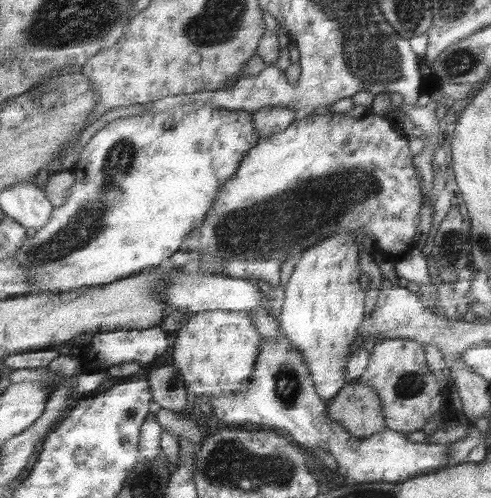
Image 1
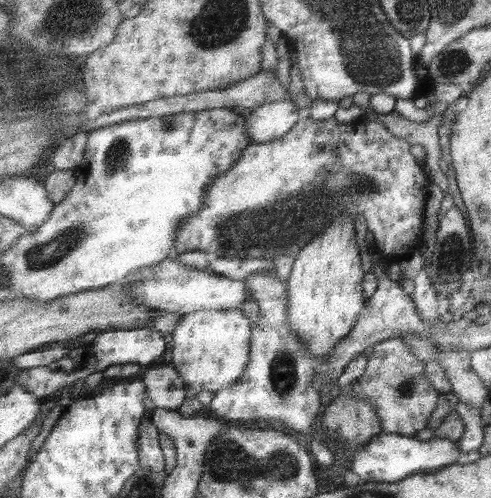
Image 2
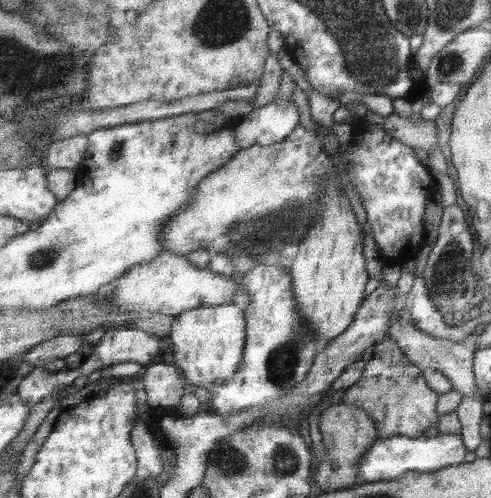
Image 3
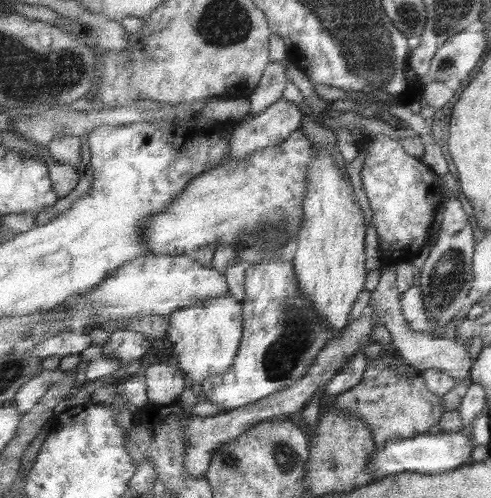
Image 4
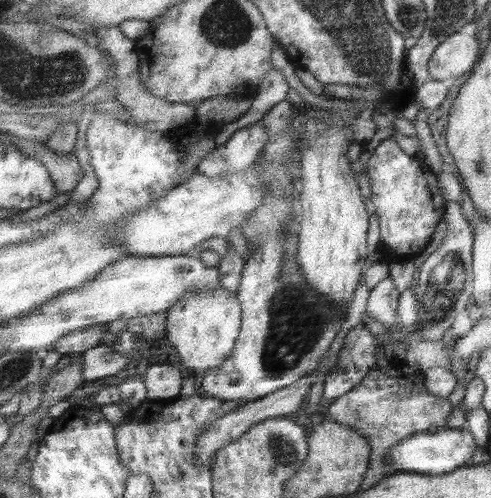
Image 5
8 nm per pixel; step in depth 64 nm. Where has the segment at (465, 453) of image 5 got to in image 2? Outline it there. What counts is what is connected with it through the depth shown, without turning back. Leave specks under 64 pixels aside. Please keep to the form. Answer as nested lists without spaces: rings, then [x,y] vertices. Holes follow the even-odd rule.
[[[383,434],[375,438],[367,448],[361,448],[361,454],[353,454],[353,474],[361,478],[361,482],[399,482],[413,474],[435,474],[457,462],[465,462],[465,452],[459,440],[439,438],[439,440],[417,440],[399,434]]]

